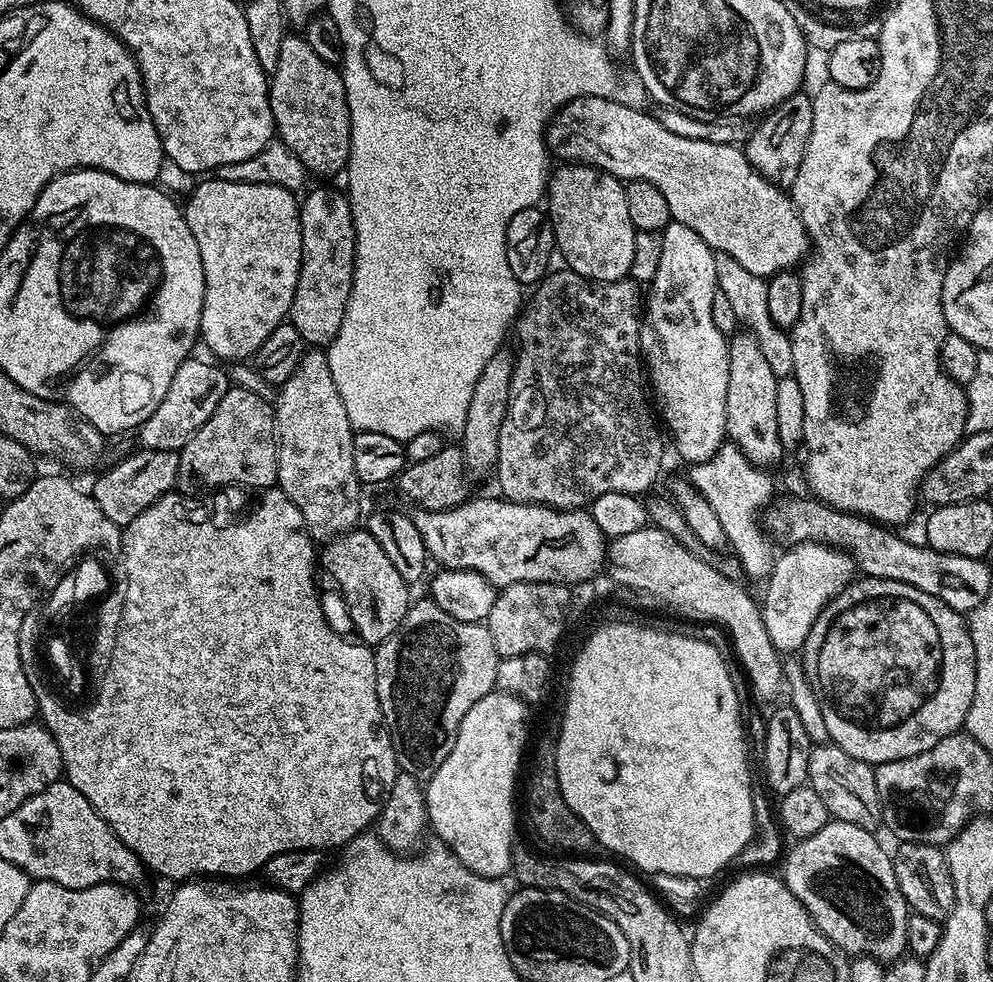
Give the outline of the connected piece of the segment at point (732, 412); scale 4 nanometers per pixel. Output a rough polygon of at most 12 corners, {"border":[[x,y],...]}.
{"border":[[747,330],[728,340],[727,439],[776,464],[778,379]]}

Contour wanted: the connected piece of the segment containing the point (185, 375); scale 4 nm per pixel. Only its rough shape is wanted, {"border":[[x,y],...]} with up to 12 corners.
{"border":[[189,358],[140,424],[140,448],[179,452],[230,387]]}

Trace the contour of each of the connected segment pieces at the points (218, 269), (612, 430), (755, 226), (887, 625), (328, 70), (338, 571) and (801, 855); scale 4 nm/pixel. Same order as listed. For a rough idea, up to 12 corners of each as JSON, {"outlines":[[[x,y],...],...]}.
{"outlines":[[[204,178],[199,339],[255,357],[298,286],[297,197]],[[549,271],[494,476],[580,510],[664,460],[635,280]],[[606,96],[546,129],[561,161],[654,182],[678,224],[763,278],[810,241],[735,144]],[[856,578],[802,647],[831,743],[875,766],[965,727],[946,602]],[[303,35],[270,73],[275,135],[313,177],[347,169],[344,77]],[[367,530],[323,545],[361,641],[378,646],[410,585]],[[832,820],[793,843],[784,885],[849,957],[908,947],[893,857],[861,868],[828,848]]]}

